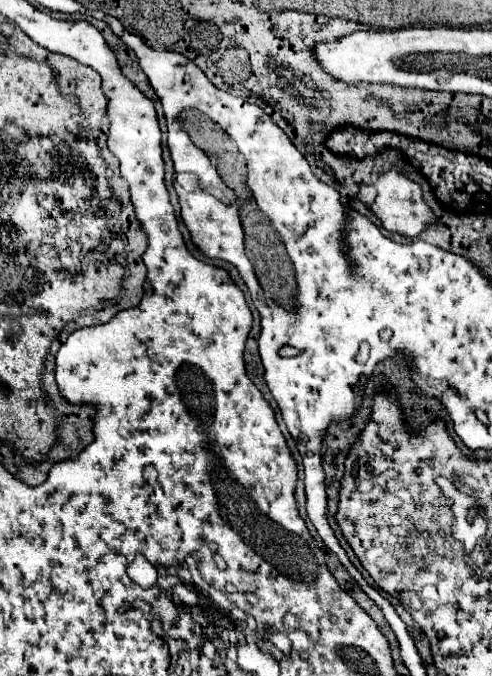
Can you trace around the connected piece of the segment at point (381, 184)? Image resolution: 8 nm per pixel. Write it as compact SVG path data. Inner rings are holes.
M392 168L386 174L380 174L378 180L372 182L372 184L362 184L356 198L362 200L380 218L380 222L382 222L382 226L386 230L398 232L398 234L408 236L408 238L418 236L426 228L426 224L432 224L436 220L434 214L432 214L432 210L422 200L420 186L414 184L414 182L410 182L396 168Z

